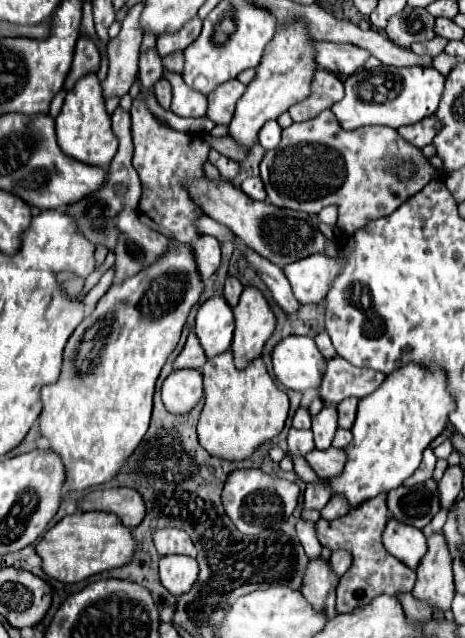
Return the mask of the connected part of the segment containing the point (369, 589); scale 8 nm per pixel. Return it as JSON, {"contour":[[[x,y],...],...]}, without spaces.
{"contour":[[[386,494],[376,496],[372,500],[366,500],[360,504],[350,514],[344,514],[334,520],[318,520],[316,522],[316,536],[324,548],[330,548],[332,552],[336,550],[346,550],[352,554],[352,566],[348,572],[340,578],[338,582],[338,600],[336,608],[340,614],[354,612],[356,608],[368,606],[376,596],[380,594],[390,594],[398,596],[402,592],[410,592],[416,582],[416,572],[410,570],[408,566],[400,564],[394,556],[388,556],[384,552],[384,544],[380,540],[384,532],[384,524],[388,524],[388,510],[386,510]]]}

